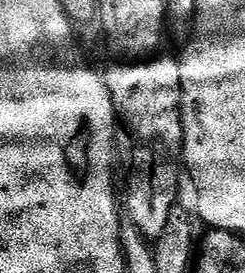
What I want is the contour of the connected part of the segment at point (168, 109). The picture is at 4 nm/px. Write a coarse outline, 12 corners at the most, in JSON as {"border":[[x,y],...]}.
{"border":[[177,56],[116,61],[117,120],[164,149],[184,141]]}

